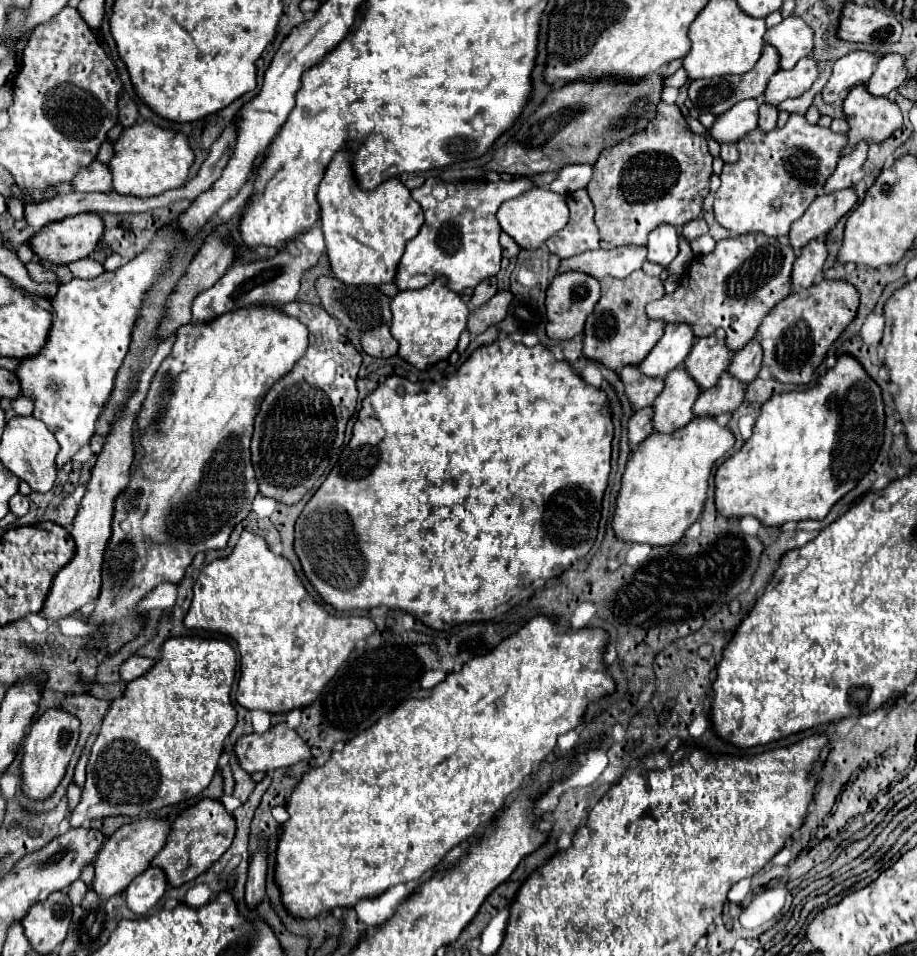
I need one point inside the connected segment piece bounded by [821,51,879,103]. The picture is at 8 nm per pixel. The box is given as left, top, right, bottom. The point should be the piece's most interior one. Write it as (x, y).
(854, 69)

